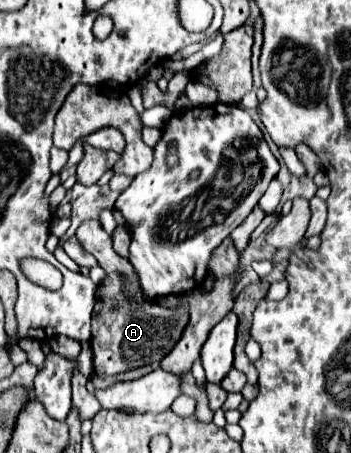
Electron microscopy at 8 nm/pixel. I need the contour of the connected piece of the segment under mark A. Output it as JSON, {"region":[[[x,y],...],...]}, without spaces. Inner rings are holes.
{"region":[[[85,221],[77,229],[77,239],[83,249],[89,251],[105,269],[105,291],[95,293],[97,301],[93,311],[91,349],[95,373],[101,377],[113,377],[153,361],[161,361],[175,347],[187,327],[187,297],[179,297],[177,309],[161,309],[147,299],[133,265],[113,251],[111,237],[101,229],[99,221]]]}

